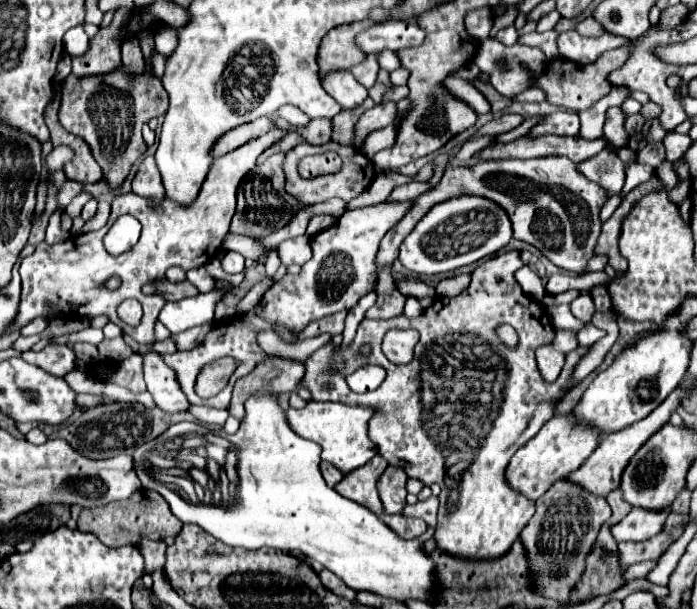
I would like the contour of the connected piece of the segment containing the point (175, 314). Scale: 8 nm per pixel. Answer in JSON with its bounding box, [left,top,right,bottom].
[158,289,222,333]

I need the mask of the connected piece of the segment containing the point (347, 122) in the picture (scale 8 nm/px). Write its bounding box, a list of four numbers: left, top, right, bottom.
[331,97,375,145]

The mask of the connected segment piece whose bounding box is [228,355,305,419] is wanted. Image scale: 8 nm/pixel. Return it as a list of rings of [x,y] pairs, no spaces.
[[[268,355],[266,361],[258,363],[258,367],[254,367],[252,373],[248,373],[246,377],[236,381],[234,391],[232,391],[230,409],[228,409],[230,415],[240,419],[244,415],[246,397],[250,397],[250,393],[254,393],[254,391],[266,391],[266,385],[268,385],[268,389],[274,389],[278,393],[293,391],[304,373],[304,363]]]

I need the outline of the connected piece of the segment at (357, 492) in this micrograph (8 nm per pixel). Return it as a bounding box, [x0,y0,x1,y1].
[334,455,388,517]

